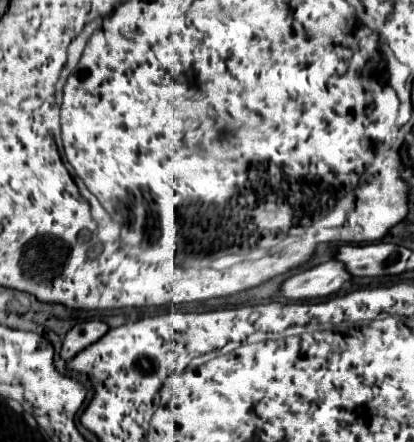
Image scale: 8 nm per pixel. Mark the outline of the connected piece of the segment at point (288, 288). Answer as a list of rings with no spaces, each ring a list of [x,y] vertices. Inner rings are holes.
[[[331,260],[309,270],[297,272],[287,278],[281,286],[281,294],[287,300],[305,300],[305,298],[325,298],[337,294],[345,282],[353,276],[347,272],[345,264]]]

